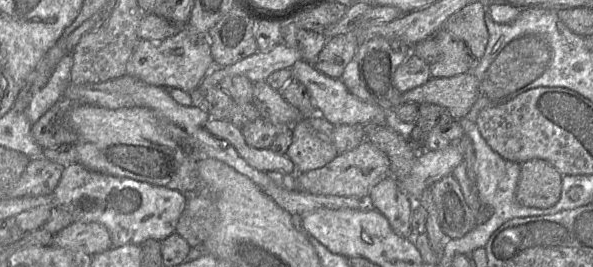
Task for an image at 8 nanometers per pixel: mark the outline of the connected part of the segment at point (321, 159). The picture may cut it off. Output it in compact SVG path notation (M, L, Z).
M318 113L292 126L292 142L285 155L294 163L297 173L321 168L338 155L334 127Z

